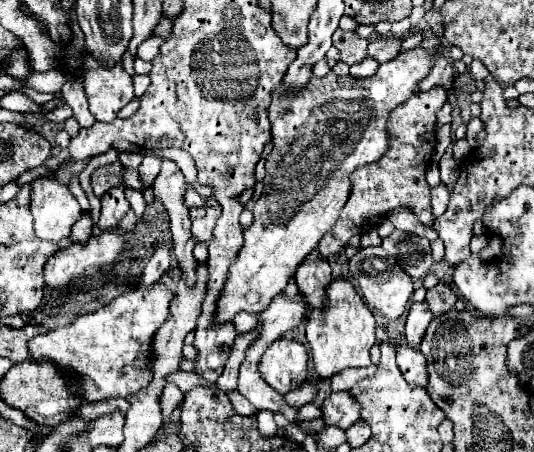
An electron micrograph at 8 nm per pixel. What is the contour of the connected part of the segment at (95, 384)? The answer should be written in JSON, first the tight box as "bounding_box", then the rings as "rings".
{"bounding_box":[28,282,174,402],"rings":[[[156,282],[148,288],[138,286],[138,288],[126,290],[124,294],[114,298],[110,304],[102,306],[100,310],[84,314],[64,328],[56,328],[48,334],[32,338],[28,342],[28,348],[32,352],[32,360],[52,360],[60,368],[74,372],[78,378],[82,378],[82,394],[84,394],[86,402],[98,402],[98,400],[112,398],[112,396],[126,398],[130,394],[136,394],[138,390],[146,388],[152,382],[152,368],[150,368],[150,364],[152,364],[152,338],[154,338],[156,330],[168,318],[168,306],[172,300],[174,300],[174,292],[162,282]]]}

